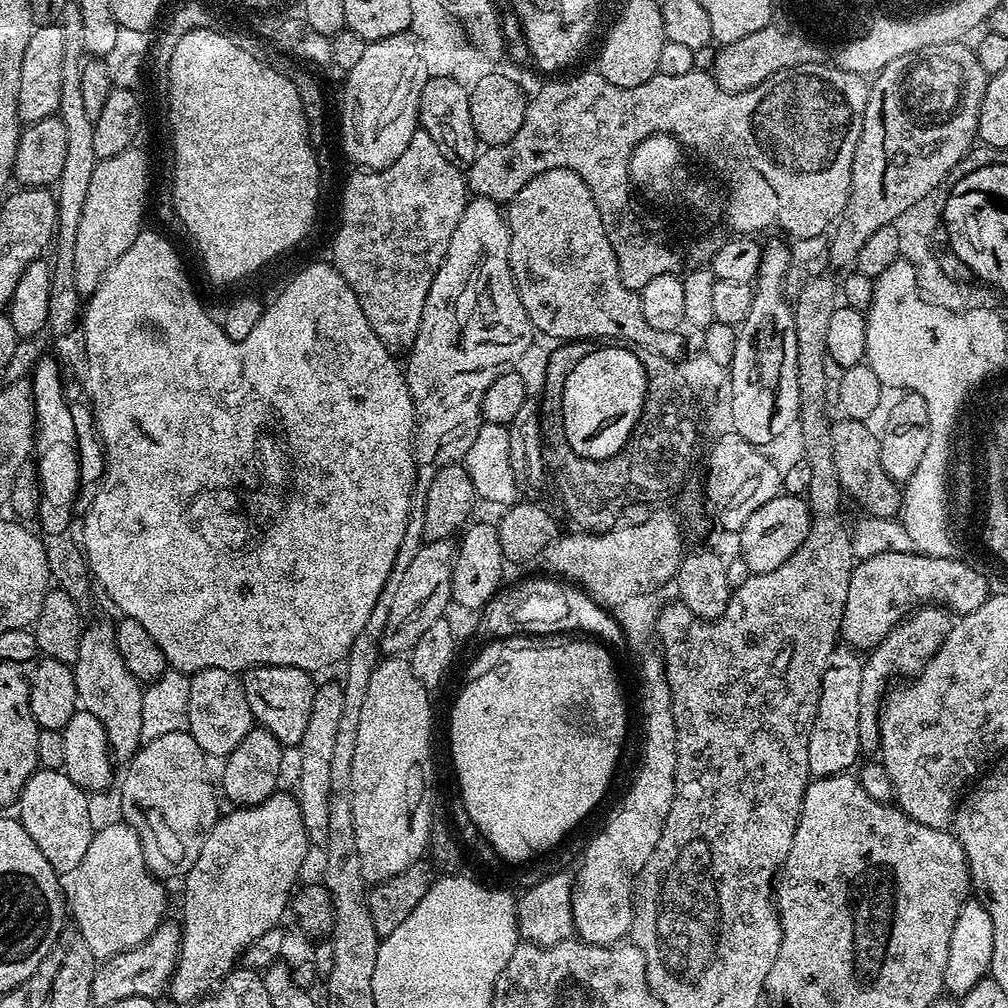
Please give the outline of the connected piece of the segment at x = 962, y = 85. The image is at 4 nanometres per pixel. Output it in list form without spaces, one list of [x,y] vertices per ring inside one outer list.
[[[946,42],[942,46],[926,46],[922,50],[914,50],[914,54],[894,58],[890,66],[875,73],[868,90],[858,146],[854,150],[850,194],[834,225],[832,240],[830,236],[826,244],[826,259],[834,267],[851,269],[862,246],[866,246],[866,238],[882,230],[882,226],[895,224],[902,210],[910,210],[914,202],[929,199],[932,191],[943,180],[949,179],[949,172],[977,143],[980,107],[990,74],[982,70],[975,51],[966,45],[964,42]]]

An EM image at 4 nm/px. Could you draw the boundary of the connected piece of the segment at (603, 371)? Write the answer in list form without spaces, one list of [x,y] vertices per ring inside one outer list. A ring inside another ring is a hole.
[[[628,346],[593,347],[580,362],[571,370],[566,378],[566,386],[562,392],[562,414],[564,415],[564,433],[570,446],[582,458],[605,460],[618,450],[630,438],[634,426],[639,422],[644,412],[646,390],[646,374],[642,370],[642,362],[634,355]]]

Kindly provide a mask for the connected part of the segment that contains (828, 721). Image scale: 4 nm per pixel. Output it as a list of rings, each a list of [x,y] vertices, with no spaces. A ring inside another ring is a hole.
[[[847,646],[837,647],[830,654],[828,665],[822,674],[818,710],[814,714],[810,730],[808,770],[813,777],[839,776],[857,767],[861,759],[859,756],[862,756],[858,734],[858,692],[861,686],[861,657]]]

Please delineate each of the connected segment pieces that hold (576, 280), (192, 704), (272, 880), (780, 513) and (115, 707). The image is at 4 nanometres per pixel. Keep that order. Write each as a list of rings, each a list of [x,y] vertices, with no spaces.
[[[551,168],[534,178],[530,178],[530,182],[526,182],[526,186],[522,186],[522,190],[518,190],[518,194],[507,205],[506,219],[508,231],[512,233],[510,238],[510,270],[516,283],[518,298],[522,298],[522,306],[530,318],[533,329],[554,334],[555,337],[561,338],[563,342],[596,342],[594,340],[598,339],[599,336],[605,336],[608,339],[605,341],[608,342],[627,342],[629,345],[646,346],[646,350],[654,350],[671,360],[679,361],[681,359],[680,355],[684,352],[684,340],[680,337],[681,333],[679,331],[654,330],[654,326],[650,326],[650,322],[646,322],[646,318],[642,318],[639,295],[633,289],[627,288],[618,274],[618,258],[614,254],[614,246],[610,246],[610,238],[604,229],[602,214],[590,194],[590,186],[586,182],[582,182],[582,178],[578,174],[574,174],[574,170],[569,168]]]
[[[217,668],[191,673],[186,730],[192,735],[194,742],[198,742],[205,757],[228,757],[234,750],[234,746],[238,746],[238,742],[246,738],[246,734],[253,726],[254,721],[250,714],[250,706],[246,702],[244,686],[237,673]]]
[[[278,790],[261,804],[249,808],[233,807],[228,811],[217,819],[210,834],[206,834],[198,862],[194,862],[182,880],[184,922],[180,932],[180,957],[177,958],[170,985],[170,995],[180,1004],[191,1005],[201,996],[207,996],[237,967],[243,952],[252,942],[281,923],[279,920],[283,918],[284,912],[286,916],[290,908],[292,883],[310,851],[306,826],[302,822],[302,810],[295,795],[287,796],[284,790]]]
[[[779,494],[755,510],[741,526],[738,531],[740,537],[738,556],[744,560],[749,573],[778,570],[778,566],[782,566],[782,562],[786,562],[786,558],[790,558],[794,550],[802,546],[811,525],[812,514],[808,510],[807,499]]]
[[[110,624],[85,627],[80,636],[78,658],[73,665],[73,672],[76,697],[81,709],[94,714],[102,722],[113,757],[121,762],[131,760],[142,744],[140,736],[144,688],[142,682],[134,678],[134,674],[127,669],[117,648],[115,631]]]

